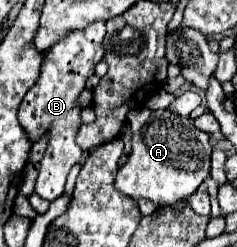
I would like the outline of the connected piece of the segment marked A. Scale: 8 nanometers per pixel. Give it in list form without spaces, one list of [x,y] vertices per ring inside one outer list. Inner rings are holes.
[[[138,108],[132,110],[132,114],[128,114],[128,124],[132,128],[132,154],[128,156],[128,162],[122,166],[122,170],[118,170],[116,174],[116,188],[134,198],[148,198],[154,204],[174,204],[184,196],[190,196],[198,190],[198,186],[204,182],[204,178],[210,174],[210,154],[212,154],[212,146],[210,146],[210,138],[206,132],[198,130],[190,118],[186,116],[176,116],[170,110],[148,110],[148,108]]]

